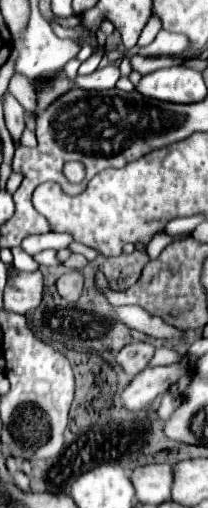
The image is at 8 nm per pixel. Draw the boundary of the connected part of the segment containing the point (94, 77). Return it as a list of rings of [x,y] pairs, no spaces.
[[[110,64],[104,68],[98,68],[92,75],[78,75],[76,87],[88,89],[88,91],[102,91],[102,89],[113,89],[121,76],[119,67]]]

